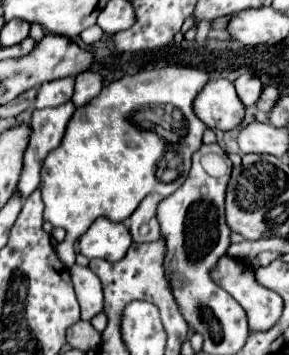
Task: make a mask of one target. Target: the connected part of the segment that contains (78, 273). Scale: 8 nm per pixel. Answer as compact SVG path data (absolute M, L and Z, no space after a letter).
M73 264L69 268L73 286L75 286L75 294L81 306L81 320L89 322L93 316L97 316L99 312L103 312L103 288L99 278L81 264Z

